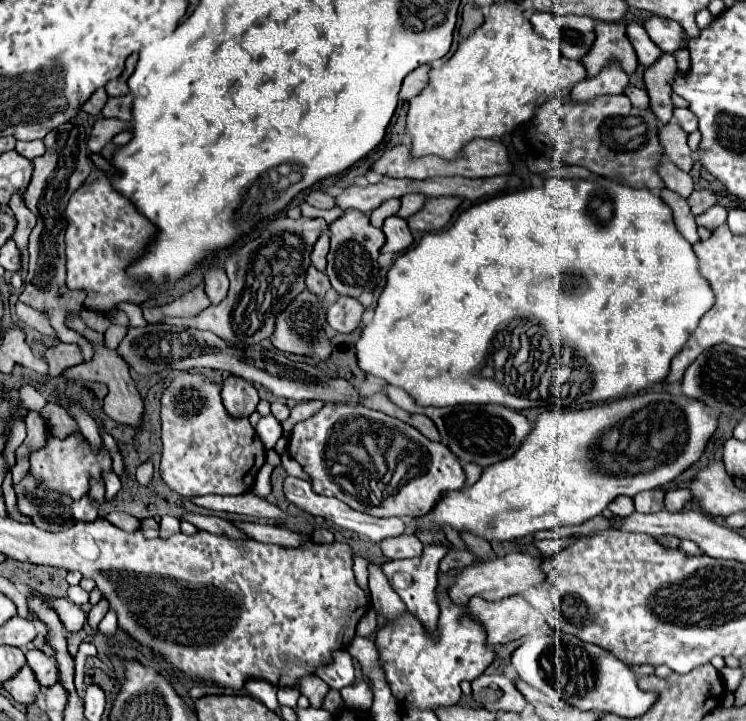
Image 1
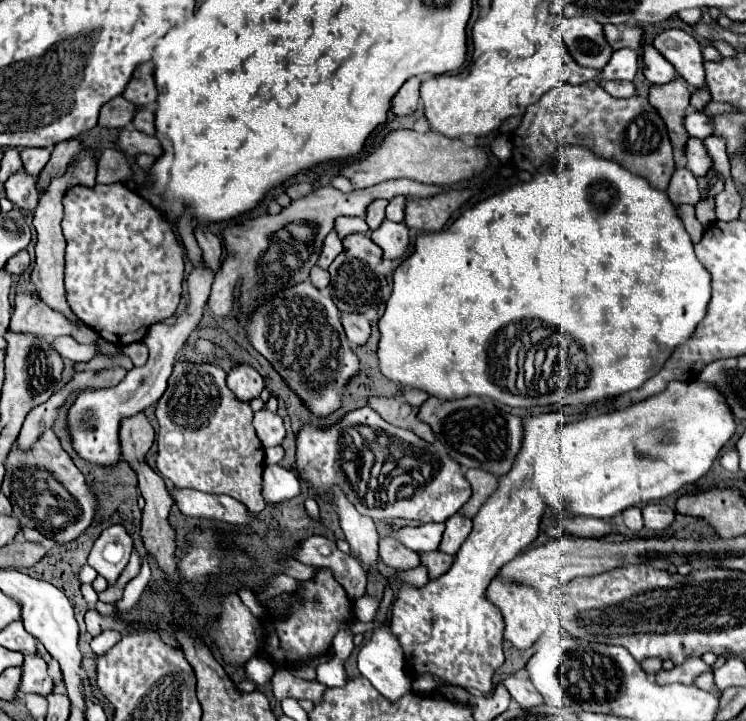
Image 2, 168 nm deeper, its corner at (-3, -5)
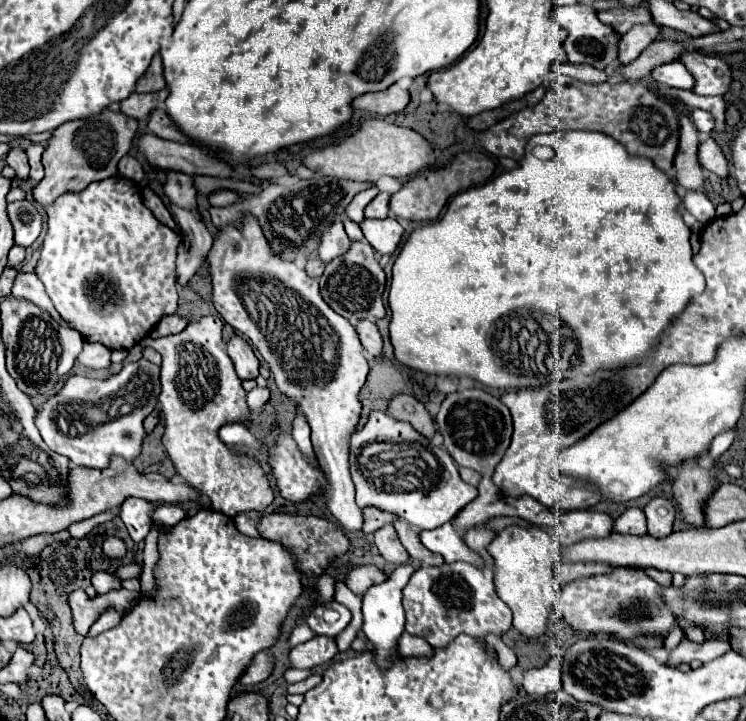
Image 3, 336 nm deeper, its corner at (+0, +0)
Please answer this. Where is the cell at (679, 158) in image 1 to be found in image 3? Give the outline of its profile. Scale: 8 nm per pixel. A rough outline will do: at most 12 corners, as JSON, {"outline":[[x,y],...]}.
{"outline":[[712,136],[700,142],[702,168],[728,176],[728,162]]}

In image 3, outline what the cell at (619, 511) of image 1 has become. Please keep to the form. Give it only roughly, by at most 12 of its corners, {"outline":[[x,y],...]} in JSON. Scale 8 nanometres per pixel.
{"outline":[[628,508],[614,530],[642,536],[646,516],[640,508]]}

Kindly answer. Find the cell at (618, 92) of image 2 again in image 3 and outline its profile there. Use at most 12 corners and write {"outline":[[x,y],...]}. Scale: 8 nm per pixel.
{"outline":[[558,64],[554,72],[580,82],[608,82],[604,70],[588,64]]}

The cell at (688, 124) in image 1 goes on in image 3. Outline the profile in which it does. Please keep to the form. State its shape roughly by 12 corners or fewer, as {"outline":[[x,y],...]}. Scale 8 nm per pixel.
{"outline":[[692,110],[692,122],[702,136],[714,128],[714,116],[706,110]]}

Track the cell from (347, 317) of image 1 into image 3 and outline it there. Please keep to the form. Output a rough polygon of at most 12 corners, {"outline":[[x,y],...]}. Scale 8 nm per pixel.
{"outline":[[370,320],[356,324],[360,344],[370,356],[380,356],[382,336]]}

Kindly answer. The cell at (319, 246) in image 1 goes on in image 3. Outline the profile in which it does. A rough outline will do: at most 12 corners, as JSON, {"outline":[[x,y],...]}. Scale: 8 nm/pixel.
{"outline":[[342,220],[322,236],[318,258],[328,264],[350,248]]}

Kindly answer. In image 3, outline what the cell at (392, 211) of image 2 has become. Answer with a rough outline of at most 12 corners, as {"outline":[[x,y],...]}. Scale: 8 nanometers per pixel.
{"outline":[[380,192],[370,204],[366,218],[388,218],[390,194]]}

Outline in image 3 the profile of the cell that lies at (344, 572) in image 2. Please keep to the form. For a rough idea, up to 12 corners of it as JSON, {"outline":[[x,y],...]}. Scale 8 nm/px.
{"outline":[[372,564],[354,566],[346,586],[362,596],[370,586],[386,580]]}

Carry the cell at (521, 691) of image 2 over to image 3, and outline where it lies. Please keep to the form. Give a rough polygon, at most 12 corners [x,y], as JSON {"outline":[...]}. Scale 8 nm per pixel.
{"outline":[[550,668],[524,672],[522,688],[532,696],[562,690]]}

